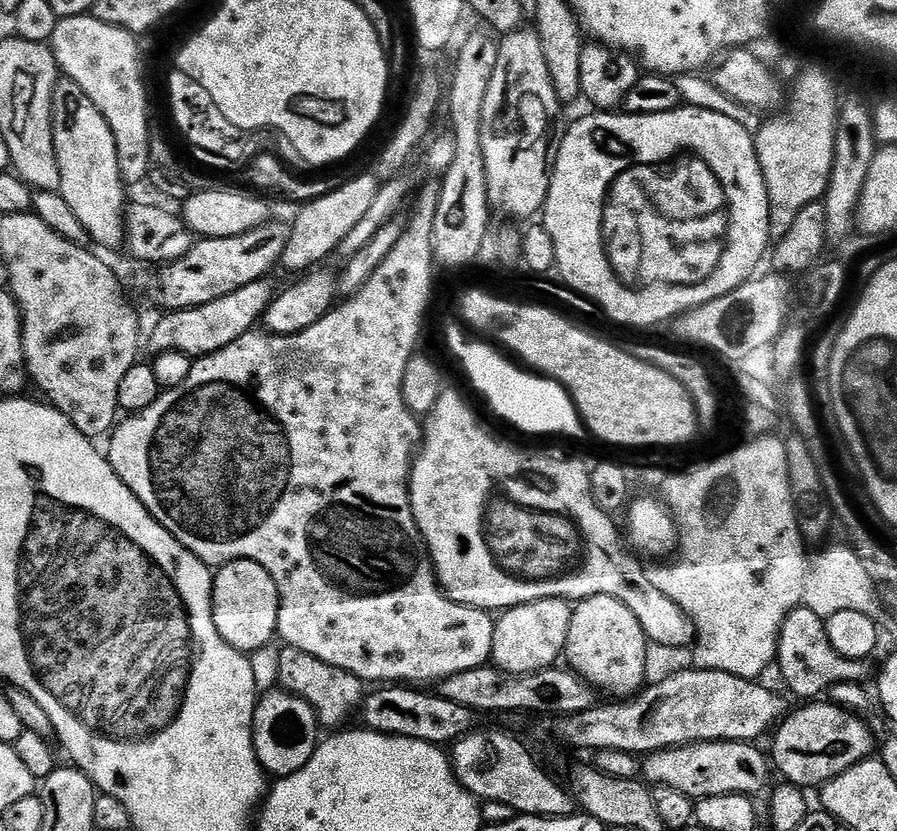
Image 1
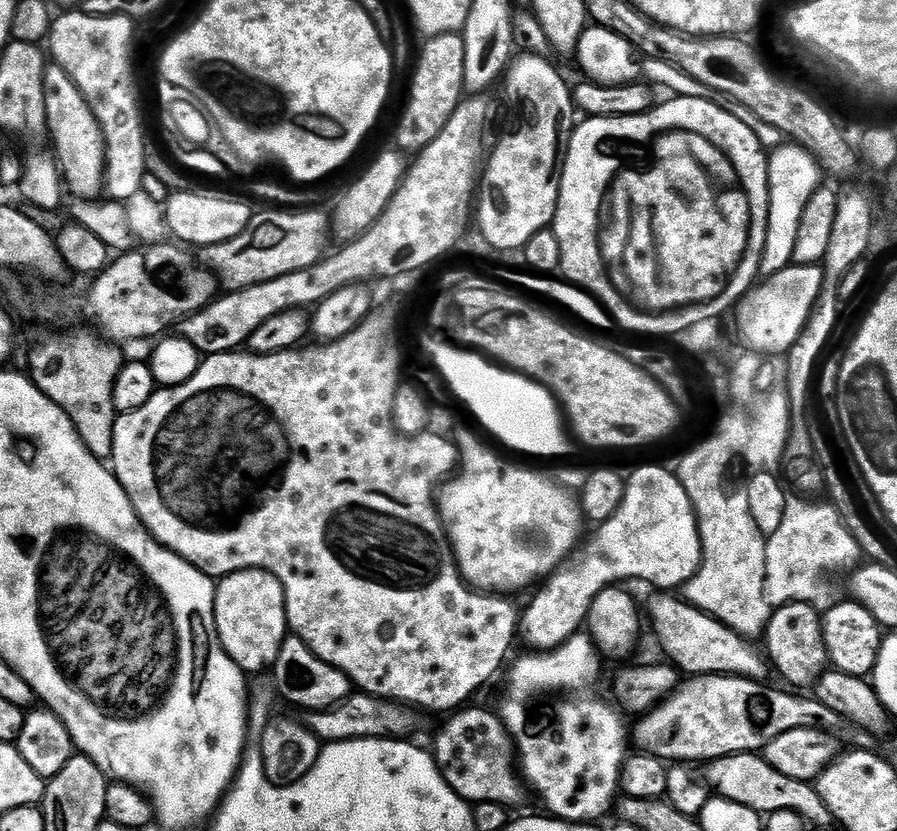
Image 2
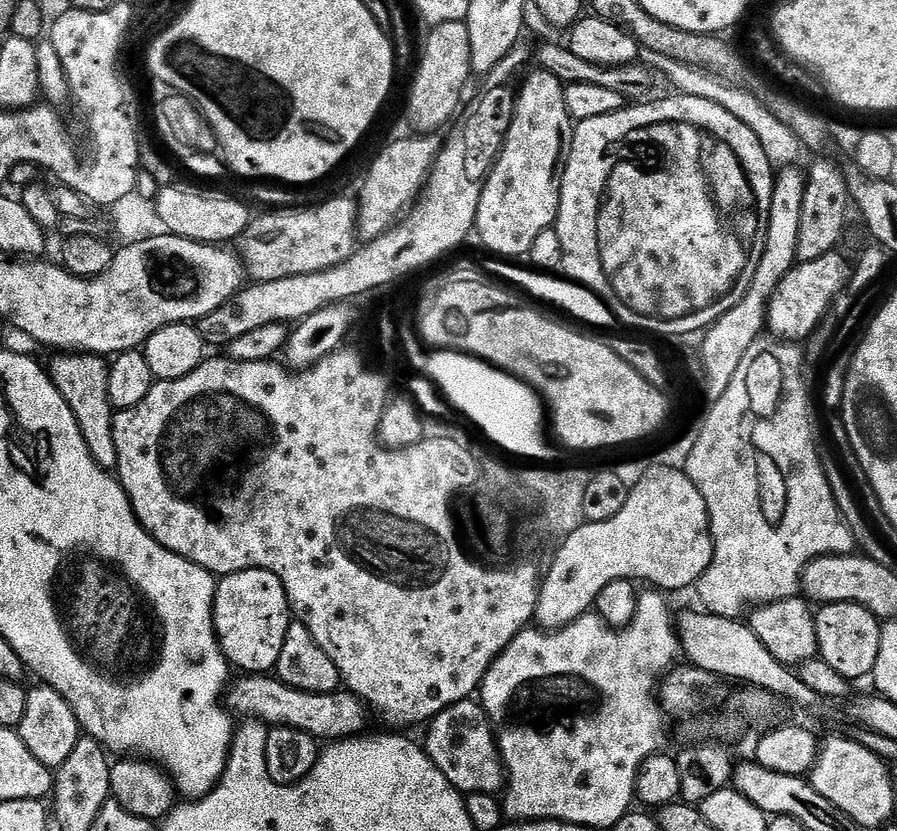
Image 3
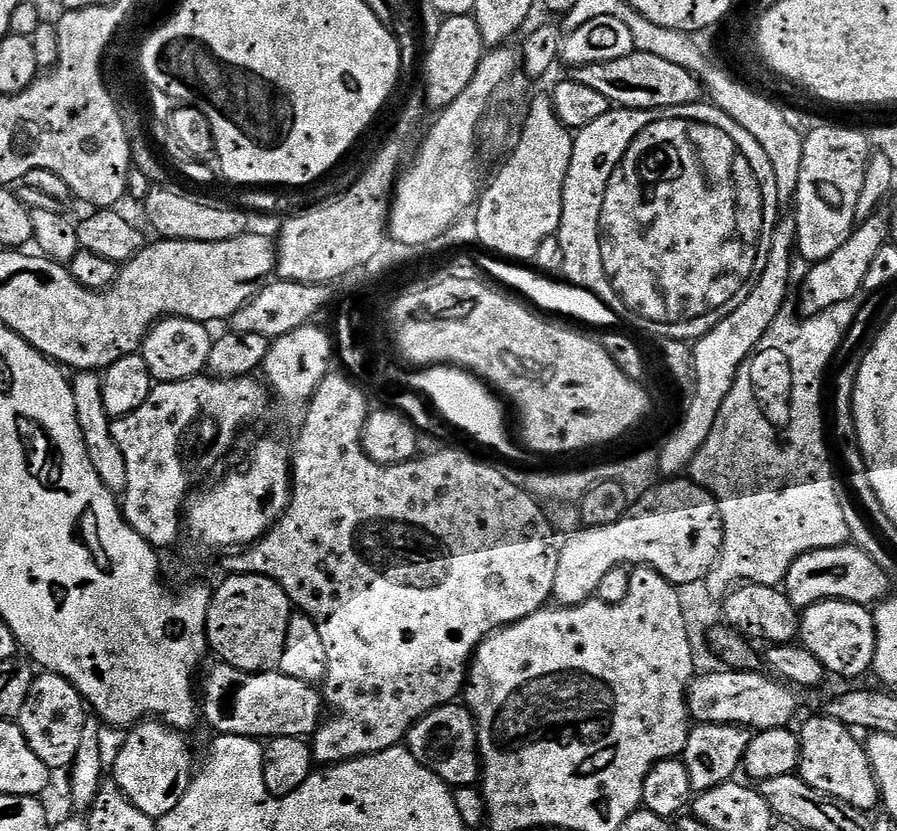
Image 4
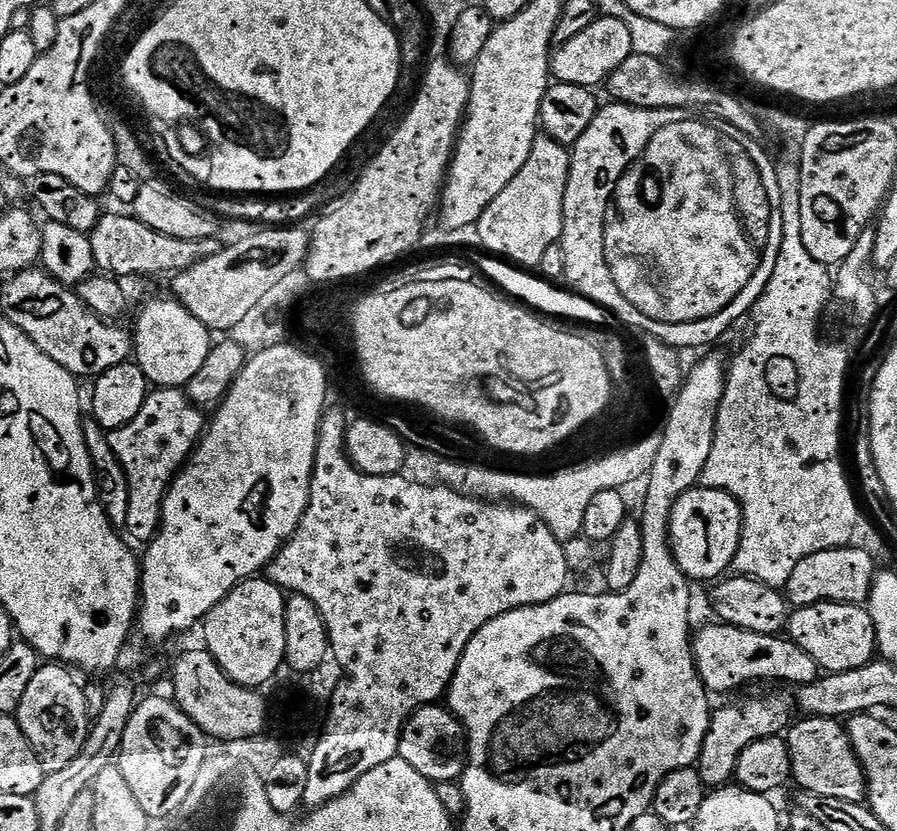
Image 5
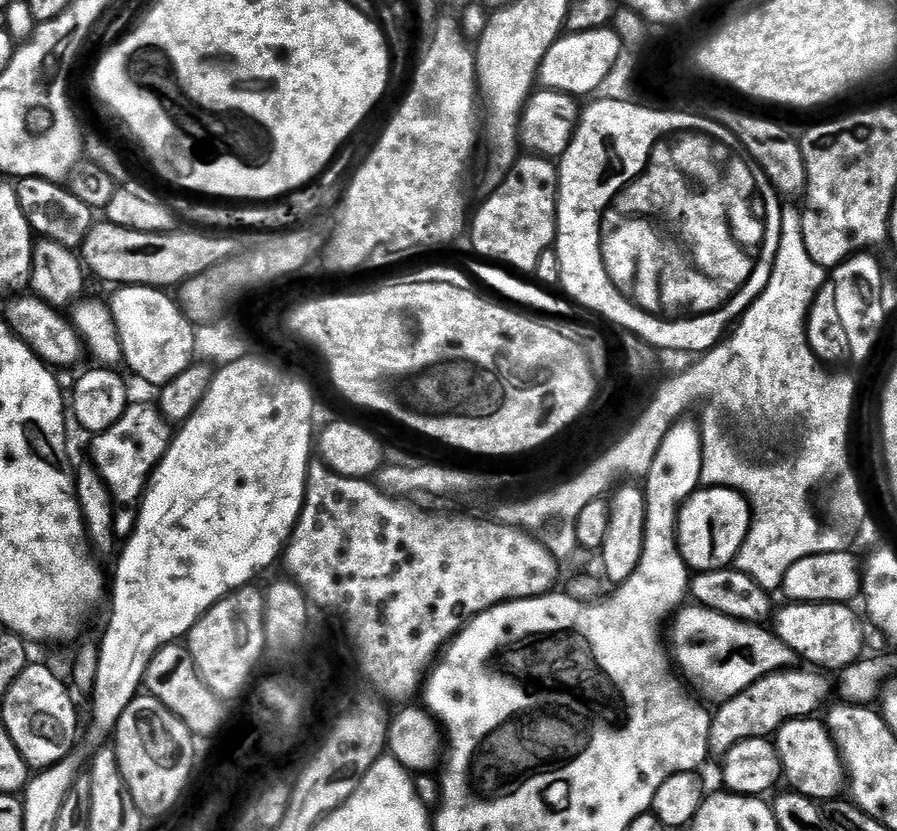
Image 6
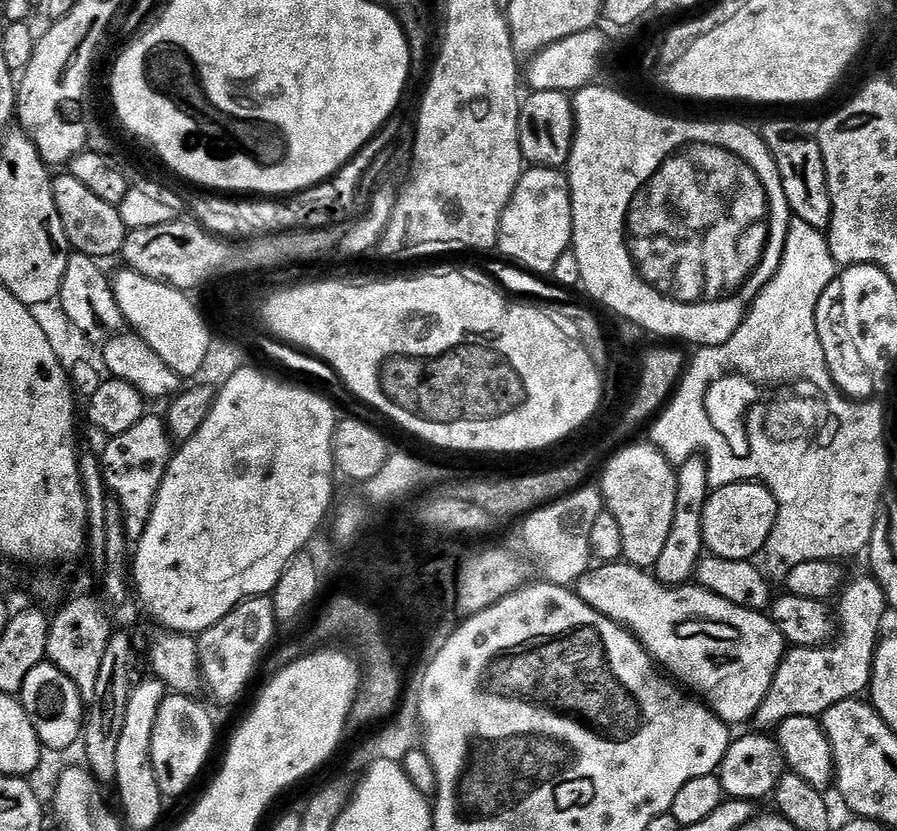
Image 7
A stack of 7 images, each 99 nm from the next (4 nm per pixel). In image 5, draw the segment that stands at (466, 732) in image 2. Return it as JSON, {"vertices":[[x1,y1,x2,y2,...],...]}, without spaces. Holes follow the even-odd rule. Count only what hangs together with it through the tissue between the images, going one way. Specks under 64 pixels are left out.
{"vertices":[[447,707,419,708,404,723,398,756,399,759,410,762,410,766,414,766,414,770,418,770,418,774,422,774,428,780,433,782,459,781,464,775,464,767,468,764,468,738,464,726]]}

